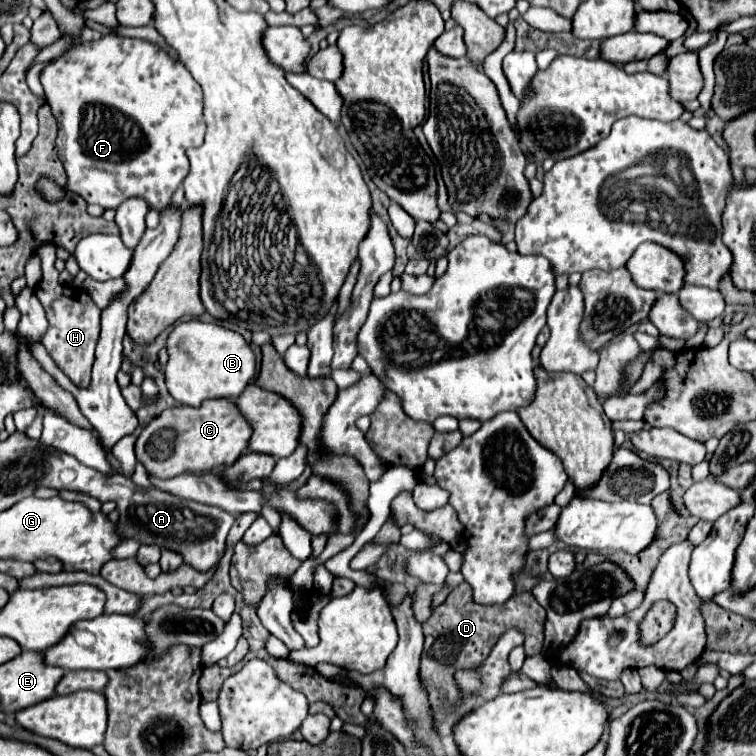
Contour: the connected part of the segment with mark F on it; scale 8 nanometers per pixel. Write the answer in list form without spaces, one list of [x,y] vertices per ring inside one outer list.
[[[106,34],[100,40],[82,42],[80,46],[74,46],[68,52],[64,52],[62,56],[58,56],[56,60],[52,60],[40,72],[40,82],[42,82],[44,92],[46,92],[46,104],[52,108],[52,114],[58,116],[58,140],[56,140],[56,146],[58,146],[58,156],[62,160],[66,176],[68,176],[66,188],[70,192],[76,192],[88,204],[98,204],[102,208],[116,208],[116,206],[120,206],[120,202],[124,202],[130,196],[142,196],[150,204],[150,208],[154,208],[154,210],[162,210],[170,202],[172,194],[176,192],[176,188],[180,186],[180,182],[188,174],[186,148],[198,146],[202,142],[204,130],[206,130],[204,118],[202,118],[202,90],[194,82],[192,74],[186,70],[186,66],[180,60],[174,60],[166,50],[162,50],[154,42],[140,40],[140,38],[122,38],[122,36],[116,36],[116,34]]]

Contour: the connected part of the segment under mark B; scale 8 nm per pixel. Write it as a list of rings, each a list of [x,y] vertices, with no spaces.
[[[200,320],[180,322],[166,342],[170,360],[164,368],[166,388],[172,398],[186,406],[200,406],[208,398],[238,398],[256,374],[250,344],[236,332]]]

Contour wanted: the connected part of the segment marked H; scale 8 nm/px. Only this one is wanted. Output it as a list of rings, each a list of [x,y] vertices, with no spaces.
[[[44,244],[37,250],[42,260],[42,280],[36,286],[36,296],[40,304],[44,306],[46,318],[48,318],[48,330],[42,336],[42,344],[50,358],[56,362],[56,366],[76,384],[76,386],[88,386],[90,382],[90,370],[94,362],[94,350],[100,336],[100,308],[94,304],[94,300],[86,292],[78,292],[78,288],[62,286],[58,282],[58,270],[54,268],[54,244]]]

